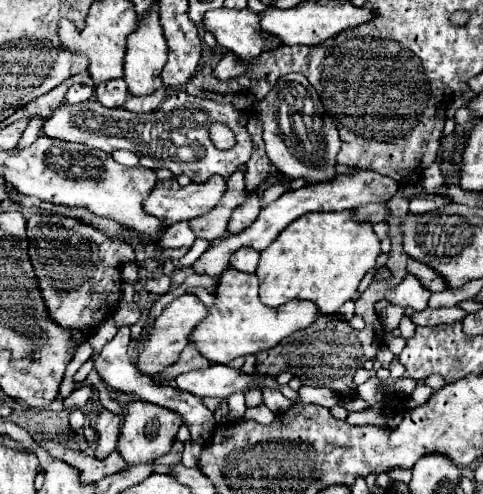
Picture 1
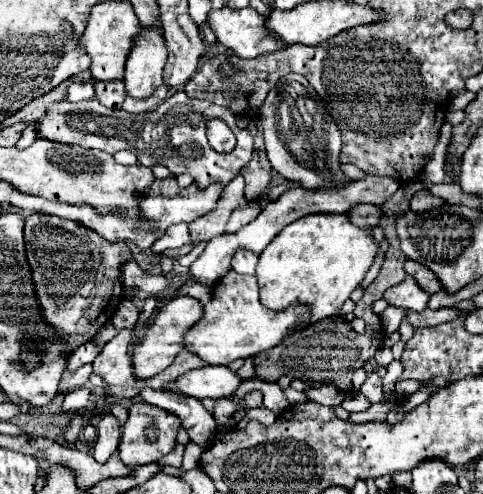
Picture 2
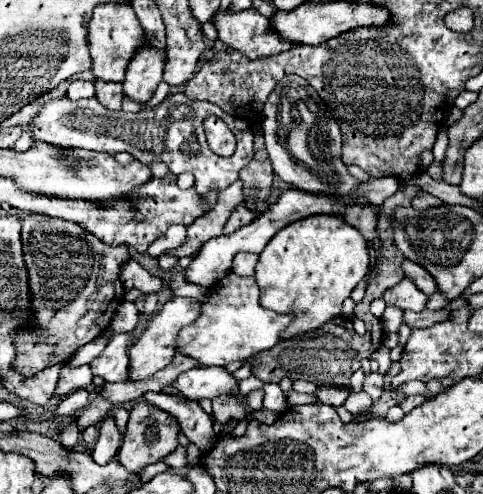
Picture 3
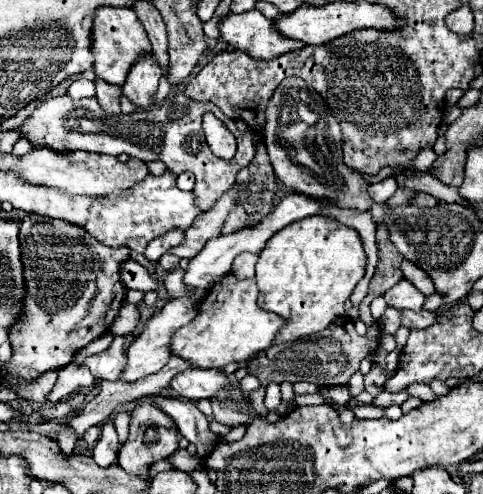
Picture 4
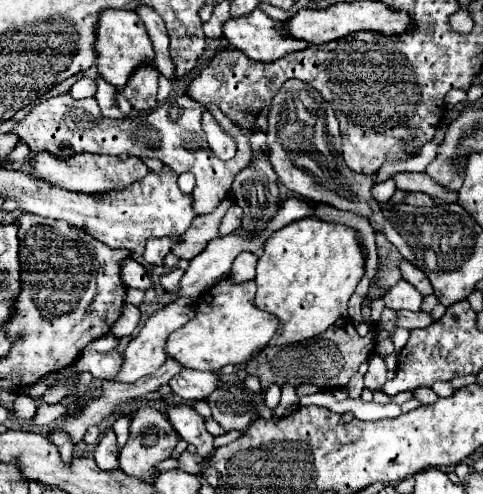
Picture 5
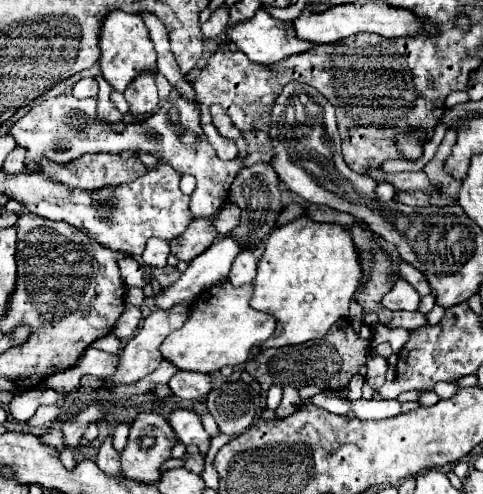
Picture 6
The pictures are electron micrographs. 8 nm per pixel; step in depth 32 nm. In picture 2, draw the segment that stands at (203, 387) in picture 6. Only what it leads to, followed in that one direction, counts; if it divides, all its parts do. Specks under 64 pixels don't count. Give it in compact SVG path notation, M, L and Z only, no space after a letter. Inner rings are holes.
M204 366L182 374L175 382L178 392L202 400L232 396L242 384L242 378L238 378L226 366Z

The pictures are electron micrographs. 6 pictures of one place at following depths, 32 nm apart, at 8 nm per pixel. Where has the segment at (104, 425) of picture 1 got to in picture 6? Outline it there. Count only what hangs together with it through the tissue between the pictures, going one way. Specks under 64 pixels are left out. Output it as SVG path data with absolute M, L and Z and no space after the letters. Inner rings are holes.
M108 438L108 440L100 446L96 464L98 464L98 468L100 468L106 476L122 476L122 470L120 470L120 454L112 448L112 438Z

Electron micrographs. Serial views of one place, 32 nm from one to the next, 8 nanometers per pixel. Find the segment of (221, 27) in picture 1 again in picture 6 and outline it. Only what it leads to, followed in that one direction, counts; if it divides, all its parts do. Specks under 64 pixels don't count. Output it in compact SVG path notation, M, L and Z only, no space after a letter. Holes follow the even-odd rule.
M260 8L260 12L256 12L256 16L252 20L242 22L234 28L228 28L228 32L230 32L230 40L256 64L274 64L292 54L300 54L300 52L306 52L312 48L312 42L306 42L296 36L292 22L276 20L264 8Z

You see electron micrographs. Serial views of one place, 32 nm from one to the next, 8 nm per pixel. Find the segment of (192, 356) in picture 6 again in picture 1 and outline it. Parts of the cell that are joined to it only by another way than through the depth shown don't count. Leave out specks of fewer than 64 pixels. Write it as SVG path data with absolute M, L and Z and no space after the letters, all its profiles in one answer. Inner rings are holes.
M232 266L220 276L214 296L216 300L212 306L208 306L206 320L202 320L188 336L188 342L192 342L196 350L212 364L228 364L238 356L258 354L260 350L274 348L280 340L296 330L308 328L318 318L316 306L306 300L292 300L278 310L266 308L258 298L258 276L238 272Z

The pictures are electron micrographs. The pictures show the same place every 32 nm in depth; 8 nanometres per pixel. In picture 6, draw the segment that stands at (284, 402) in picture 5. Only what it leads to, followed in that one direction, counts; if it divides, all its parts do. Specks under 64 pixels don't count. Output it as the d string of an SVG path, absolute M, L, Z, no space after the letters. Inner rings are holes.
M286 386L286 388L284 388L284 398L282 398L282 404L278 406L276 414L278 414L278 418L286 418L286 416L294 414L294 412L296 412L296 408L300 408L300 406L302 406L302 398L300 398L298 390L296 390L296 388Z

